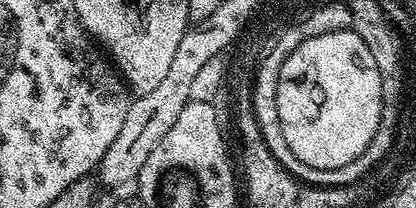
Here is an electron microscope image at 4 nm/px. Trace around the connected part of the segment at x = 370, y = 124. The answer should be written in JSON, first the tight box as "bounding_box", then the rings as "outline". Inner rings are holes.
{"bounding_box":[276,32,382,170],"outline":[[[356,32],[318,34],[314,38],[306,38],[306,42],[299,44],[286,62],[282,62],[276,101],[278,122],[282,122],[286,146],[294,150],[294,158],[318,170],[334,170],[338,166],[346,166],[346,162],[354,162],[354,158],[370,146],[382,114],[382,78],[378,74],[378,66],[374,66],[370,50],[366,50],[366,42],[362,42]]]}

